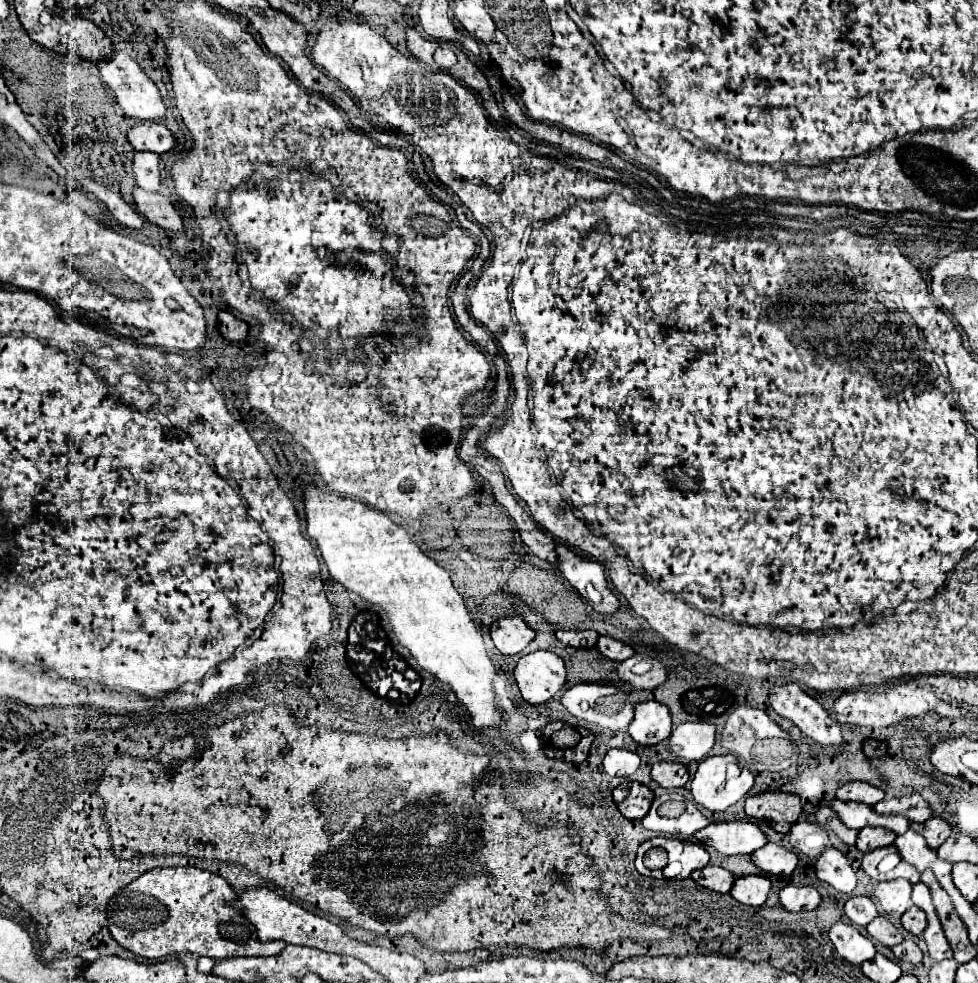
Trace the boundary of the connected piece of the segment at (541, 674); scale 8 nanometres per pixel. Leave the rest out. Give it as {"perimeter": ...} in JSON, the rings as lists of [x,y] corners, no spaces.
{"perimeter":[[[534,651],[518,661],[514,677],[518,681],[522,697],[528,703],[538,705],[562,689],[566,681],[566,669],[564,661],[558,655],[548,651]]]}

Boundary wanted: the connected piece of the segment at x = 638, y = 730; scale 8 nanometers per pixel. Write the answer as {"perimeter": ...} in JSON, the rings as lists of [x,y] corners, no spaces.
{"perimeter":[[[642,701],[634,705],[634,719],[628,725],[630,737],[640,745],[656,745],[668,739],[672,731],[672,719],[666,705],[658,701]]]}

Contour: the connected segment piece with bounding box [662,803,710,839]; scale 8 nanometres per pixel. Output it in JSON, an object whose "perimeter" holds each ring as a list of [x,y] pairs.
{"perimeter":[[[690,803],[686,807],[686,813],[682,813],[678,819],[662,819],[664,827],[662,827],[662,835],[672,835],[672,837],[690,837],[694,835],[698,829],[706,827],[710,823],[710,819],[706,819],[698,807],[694,803]]]}

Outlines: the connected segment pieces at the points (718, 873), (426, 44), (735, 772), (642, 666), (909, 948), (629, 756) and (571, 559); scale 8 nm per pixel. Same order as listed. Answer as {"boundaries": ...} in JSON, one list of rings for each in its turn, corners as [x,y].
{"boundaries":[[[[708,865],[708,867],[704,867],[704,869],[696,871],[696,873],[692,873],[692,879],[698,885],[702,885],[702,887],[706,887],[710,891],[716,891],[716,893],[728,893],[730,887],[732,887],[732,883],[734,883],[734,877],[726,869],[712,867],[712,865]]],[[[408,29],[406,31],[406,45],[408,45],[408,51],[422,63],[426,65],[436,65],[434,63],[434,51],[436,51],[436,41],[428,41],[424,37],[418,35],[418,31],[414,29]]],[[[734,755],[706,757],[694,773],[692,797],[694,797],[696,803],[706,807],[708,811],[718,813],[718,811],[726,811],[730,805],[740,801],[746,795],[746,791],[750,791],[752,785],[754,785],[754,775],[746,767],[740,767]]],[[[634,655],[632,659],[626,659],[616,665],[616,677],[622,683],[628,683],[632,689],[656,689],[666,681],[666,669],[660,661]]],[[[902,941],[900,945],[892,947],[892,953],[896,959],[912,963],[912,965],[918,965],[922,961],[922,951],[914,941]]],[[[610,749],[602,759],[602,767],[608,775],[630,777],[640,767],[640,757],[628,749]]],[[[556,545],[556,551],[560,553],[560,571],[566,575],[570,585],[584,597],[586,603],[590,603],[598,613],[614,615],[620,611],[620,601],[616,593],[608,587],[604,565],[598,561],[588,561],[576,557],[570,549],[564,545]]]]}

